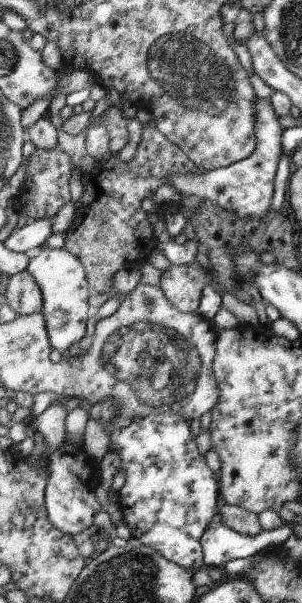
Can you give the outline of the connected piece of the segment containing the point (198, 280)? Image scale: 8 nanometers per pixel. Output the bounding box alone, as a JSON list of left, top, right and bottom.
[159,259,209,312]

